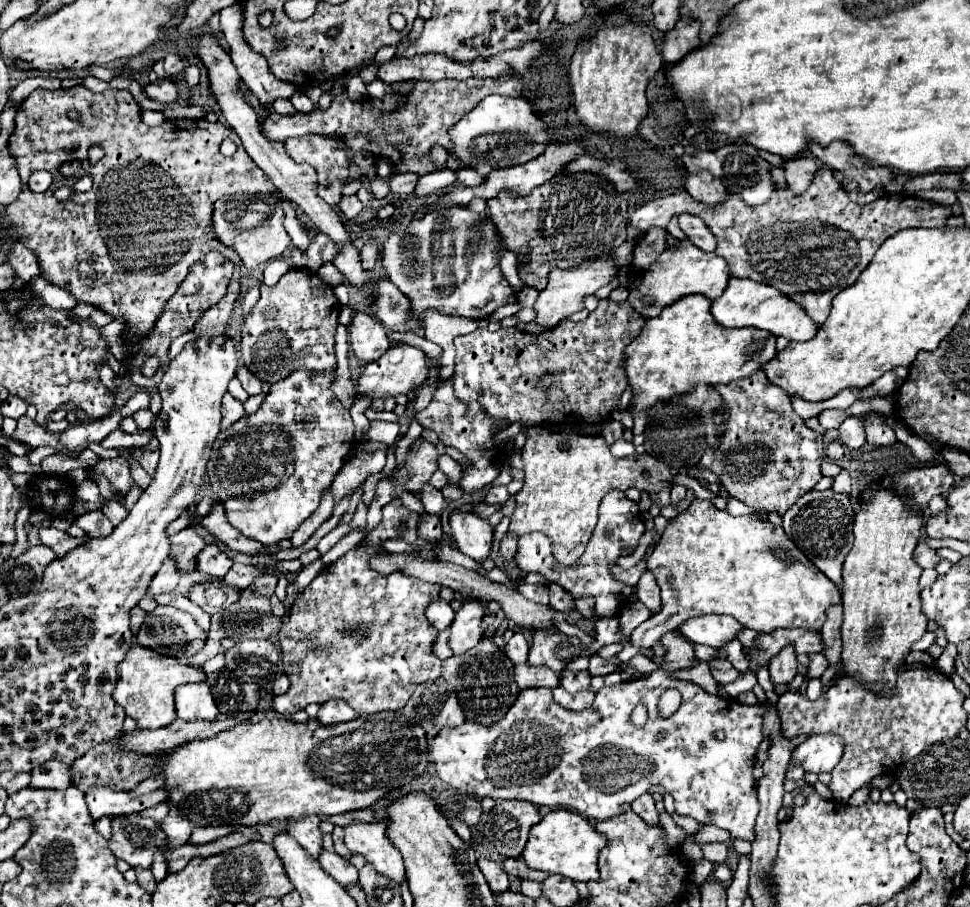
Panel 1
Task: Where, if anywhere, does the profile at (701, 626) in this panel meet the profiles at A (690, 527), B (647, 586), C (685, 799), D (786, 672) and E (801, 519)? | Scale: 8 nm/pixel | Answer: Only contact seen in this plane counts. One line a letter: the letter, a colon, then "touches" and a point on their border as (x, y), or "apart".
A: touches (712, 613)
B: apart
C: touches (685, 636)
D: apart
E: apart

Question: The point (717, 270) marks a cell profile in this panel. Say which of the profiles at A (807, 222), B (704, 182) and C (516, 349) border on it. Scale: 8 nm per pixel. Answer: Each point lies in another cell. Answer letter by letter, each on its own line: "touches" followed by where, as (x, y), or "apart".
A: touches (724, 260)
B: apart
C: touches (635, 310)

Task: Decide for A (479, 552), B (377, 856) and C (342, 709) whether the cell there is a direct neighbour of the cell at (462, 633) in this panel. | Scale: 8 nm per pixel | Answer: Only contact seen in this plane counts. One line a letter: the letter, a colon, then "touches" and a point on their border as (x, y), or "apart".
A: apart
B: apart
C: apart

